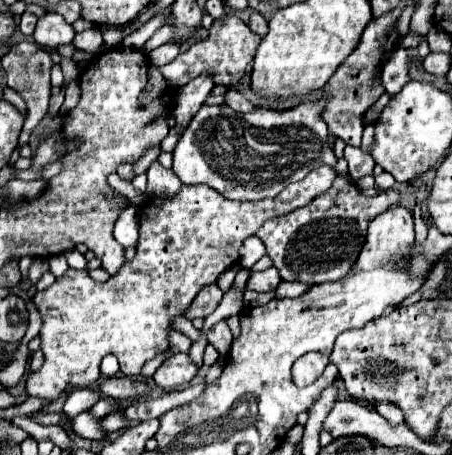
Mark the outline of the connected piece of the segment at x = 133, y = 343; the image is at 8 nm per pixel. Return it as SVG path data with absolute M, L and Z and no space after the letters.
M321 166L311 170L303 180L287 186L279 196L265 198L259 202L237 202L225 200L215 190L207 186L183 186L175 198L151 198L141 208L141 238L137 246L135 258L121 266L119 274L111 276L105 284L91 280L89 272L67 270L65 276L57 278L47 290L35 292L33 304L37 306L43 326L39 332L41 350L45 354L45 362L39 372L27 376L27 392L29 396L57 400L57 396L69 388L87 388L95 384L95 374L99 362L105 354L117 354L121 360L123 374L139 374L143 364L155 358L159 352L169 348L169 330L171 318L183 316L187 306L191 306L197 292L213 284L227 268L231 268L239 260L239 248L245 238L253 236L265 220L289 214L291 210L309 204L315 196L323 194L331 182L335 180L335 170L329 166Z

